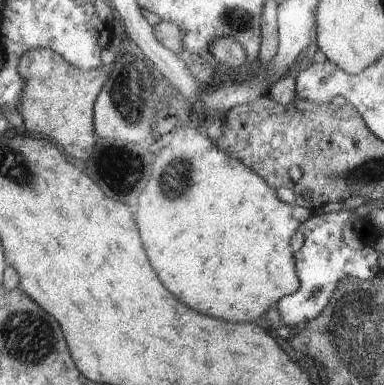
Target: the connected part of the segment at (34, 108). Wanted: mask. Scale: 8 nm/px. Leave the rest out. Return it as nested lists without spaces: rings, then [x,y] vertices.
[[[45,46],[27,51],[19,61],[18,71],[25,81],[18,104],[25,128],[33,134],[42,134],[57,145],[60,144],[69,156],[87,162],[93,147],[100,142],[94,131],[94,104],[107,80],[108,68],[99,66],[94,69],[80,69],[69,64],[60,53],[53,52],[53,49]]]

